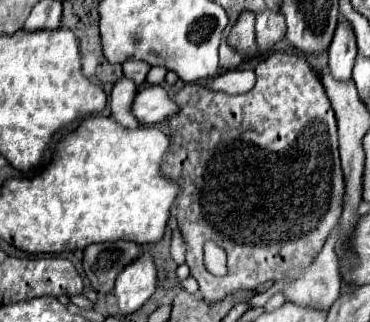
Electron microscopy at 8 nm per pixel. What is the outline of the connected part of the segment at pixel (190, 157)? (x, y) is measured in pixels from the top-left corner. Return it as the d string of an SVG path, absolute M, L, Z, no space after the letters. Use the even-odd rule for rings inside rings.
M272 52L268 56L262 58L254 58L254 74L256 74L256 86L246 92L246 94L238 94L238 96L230 96L226 92L214 92L208 90L202 84L186 84L182 90L178 90L172 100L178 106L178 112L174 116L168 118L168 128L170 128L170 150L164 156L164 176L172 182L176 182L180 186L178 198L174 202L172 208L172 218L176 218L178 228L184 234L184 240L188 244L188 254L186 254L186 264L190 268L190 274L198 280L200 284L200 292L204 294L206 302L216 302L222 300L224 296L236 292L236 290L250 290L256 288L258 284L264 282L280 282L282 274L294 274L298 270L302 270L302 266L310 266L310 262L316 258L316 254L322 250L328 234L332 232L332 228L336 226L340 214L342 214L342 198L344 198L344 174L340 168L340 156L338 156L338 136L336 136L336 118L334 118L334 110L330 106L330 100L316 76L316 72L308 66L306 58L294 52ZM206 240L214 240L216 244L220 244L226 252L228 252L228 272L226 276L218 278L212 276L206 268L204 268L204 260L202 260L202 246Z

